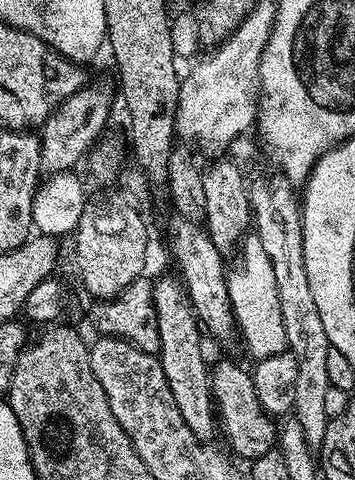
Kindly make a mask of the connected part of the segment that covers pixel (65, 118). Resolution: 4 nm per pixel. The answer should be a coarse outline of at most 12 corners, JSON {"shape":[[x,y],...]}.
{"shape":[[85,84],[40,128],[43,174],[73,170],[110,117],[113,89]]}

